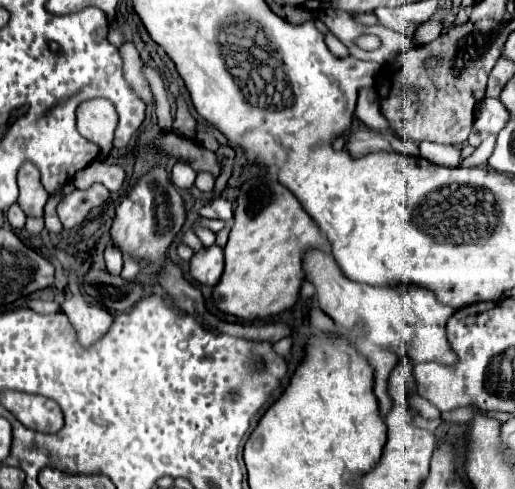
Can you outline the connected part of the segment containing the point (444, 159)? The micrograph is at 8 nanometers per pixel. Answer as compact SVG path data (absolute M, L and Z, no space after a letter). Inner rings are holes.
M422 142L420 144L420 156L432 164L438 166L458 166L460 160L460 150L454 146L444 146L444 144L434 144L434 142Z

